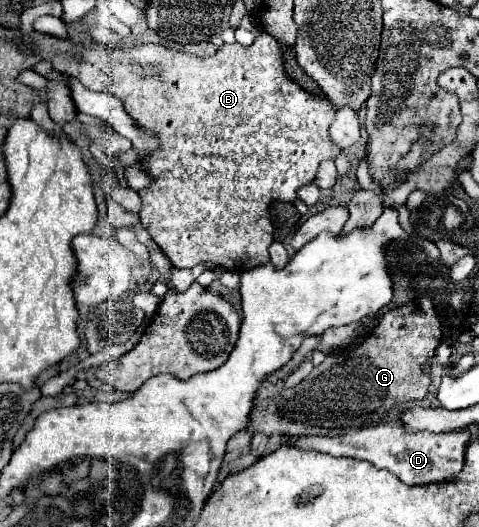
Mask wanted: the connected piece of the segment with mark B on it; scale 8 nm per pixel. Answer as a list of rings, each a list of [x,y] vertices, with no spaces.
[[[30,32],[30,36],[36,40],[36,46],[26,46],[24,42],[20,42],[22,48],[26,48],[32,54],[38,54],[40,60],[48,60],[54,70],[60,70],[62,74],[74,76],[88,90],[108,92],[108,94],[116,96],[118,100],[122,100],[122,104],[124,104],[126,112],[132,116],[132,120],[140,128],[146,128],[146,132],[152,132],[158,138],[158,150],[154,150],[154,154],[150,154],[150,158],[140,160],[142,168],[152,178],[152,182],[138,192],[140,198],[142,198],[140,218],[142,218],[142,226],[148,230],[152,240],[162,248],[162,252],[170,258],[170,262],[176,268],[194,268],[200,262],[212,262],[212,264],[218,264],[218,266],[222,266],[222,268],[226,268],[230,272],[246,272],[246,270],[252,270],[256,266],[266,264],[270,260],[268,258],[268,246],[273,242],[273,226],[270,221],[268,206],[274,200],[294,202],[296,190],[300,186],[304,186],[304,184],[314,182],[318,164],[322,160],[336,158],[340,154],[340,148],[334,146],[334,142],[330,142],[330,138],[328,138],[328,128],[334,122],[336,110],[330,106],[330,102],[326,98],[318,98],[318,96],[308,94],[304,88],[300,88],[294,80],[290,80],[286,76],[284,60],[282,60],[282,52],[278,48],[278,42],[270,34],[266,34],[266,32],[262,32],[256,38],[256,42],[252,46],[248,46],[248,48],[238,44],[238,42],[236,44],[224,44],[222,50],[218,50],[214,56],[206,56],[206,58],[198,58],[194,54],[184,54],[184,52],[174,52],[174,50],[164,48],[160,44],[142,44],[142,46],[136,46],[136,48],[106,50],[100,44],[94,46],[94,48],[86,48],[86,46],[76,44],[72,40],[60,40],[60,38],[44,36],[44,34],[38,34],[38,32]]]

